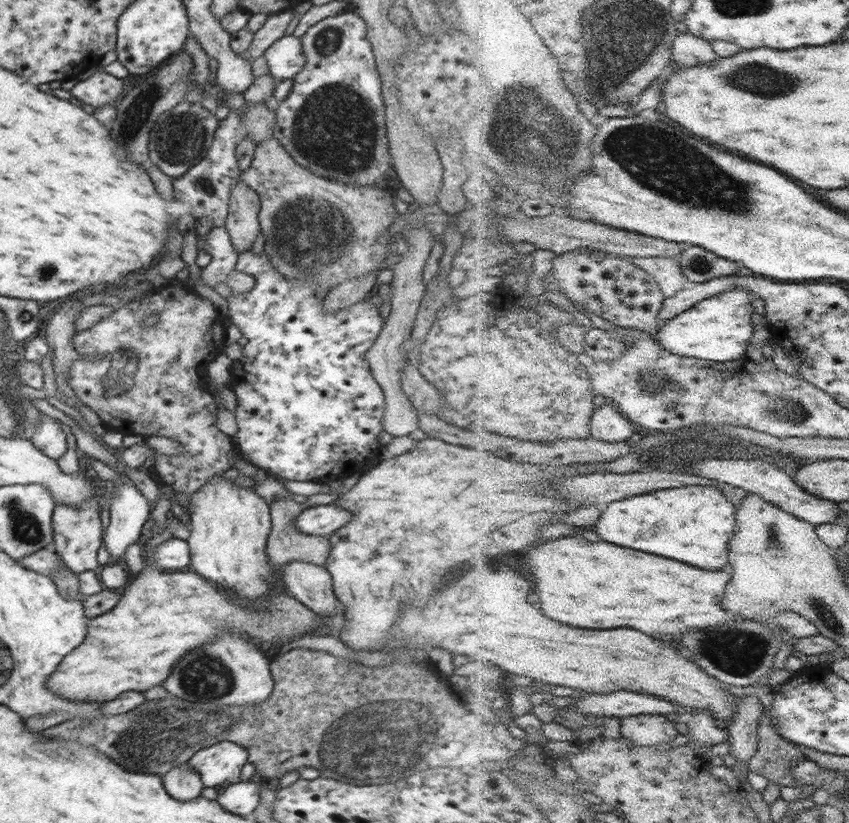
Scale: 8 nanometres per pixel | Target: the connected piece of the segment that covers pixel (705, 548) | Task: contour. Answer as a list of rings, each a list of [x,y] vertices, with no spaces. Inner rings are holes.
[[[684,486],[614,502],[597,524],[597,532],[608,542],[717,571],[724,566],[730,568],[730,541],[737,531],[737,509],[721,488]]]

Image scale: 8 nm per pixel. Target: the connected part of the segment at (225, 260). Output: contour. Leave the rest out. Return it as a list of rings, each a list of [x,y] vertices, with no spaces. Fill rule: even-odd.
[[[224,226],[214,227],[204,239],[198,237],[198,250],[205,250],[212,256],[211,262],[202,268],[201,279],[224,298],[230,297],[227,285],[230,272],[235,269],[239,255],[232,246],[228,231]]]

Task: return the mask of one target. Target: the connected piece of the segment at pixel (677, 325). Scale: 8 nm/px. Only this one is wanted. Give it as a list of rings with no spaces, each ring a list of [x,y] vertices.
[[[746,287],[724,292],[700,302],[694,308],[678,315],[675,320],[661,326],[658,340],[668,349],[682,357],[722,362],[738,361],[747,357],[748,348],[757,333],[754,324],[755,296]]]

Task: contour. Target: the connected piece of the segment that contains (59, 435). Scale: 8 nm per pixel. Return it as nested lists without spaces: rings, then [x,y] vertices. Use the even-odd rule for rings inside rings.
[[[43,415],[30,442],[46,456],[57,461],[66,452],[66,437],[53,418]]]

